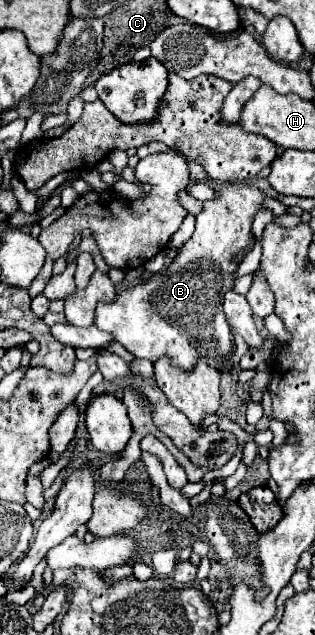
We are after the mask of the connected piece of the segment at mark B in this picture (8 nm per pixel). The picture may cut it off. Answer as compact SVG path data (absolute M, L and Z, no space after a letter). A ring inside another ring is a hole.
M216 184L214 192L216 196L212 200L206 200L202 212L196 216L196 230L192 238L182 246L178 256L166 268L166 274L152 276L146 284L136 284L132 288L122 290L114 298L114 302L110 304L100 302L96 306L94 324L100 330L112 334L114 340L120 342L136 358L146 358L150 362L156 362L160 356L170 356L176 366L190 370L194 368L196 358L206 356L206 360L214 368L222 370L222 362L226 362L228 356L232 354L234 342L232 342L230 326L222 312L222 300L224 300L224 292L232 290L234 286L232 274L238 268L238 264L234 262L234 254L254 244L250 228L252 228L254 214L262 206L266 194L254 188L252 184Z

